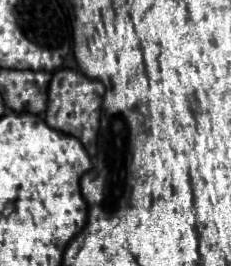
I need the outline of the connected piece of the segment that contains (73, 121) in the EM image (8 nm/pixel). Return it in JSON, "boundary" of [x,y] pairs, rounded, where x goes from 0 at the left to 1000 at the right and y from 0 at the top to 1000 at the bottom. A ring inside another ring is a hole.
{"boundary":[[[255,263],[212,316],[212,398],[203,398],[203,436],[195,436],[203,474],[221,474],[229,489],[255,489],[273,504],[307,504],[316,519],[342,519],[342,534],[359,534],[359,549],[385,564],[385,579],[403,579],[420,489],[429,489],[446,353],[455,353],[455,323],[437,308],[385,301],[351,271]]]}

